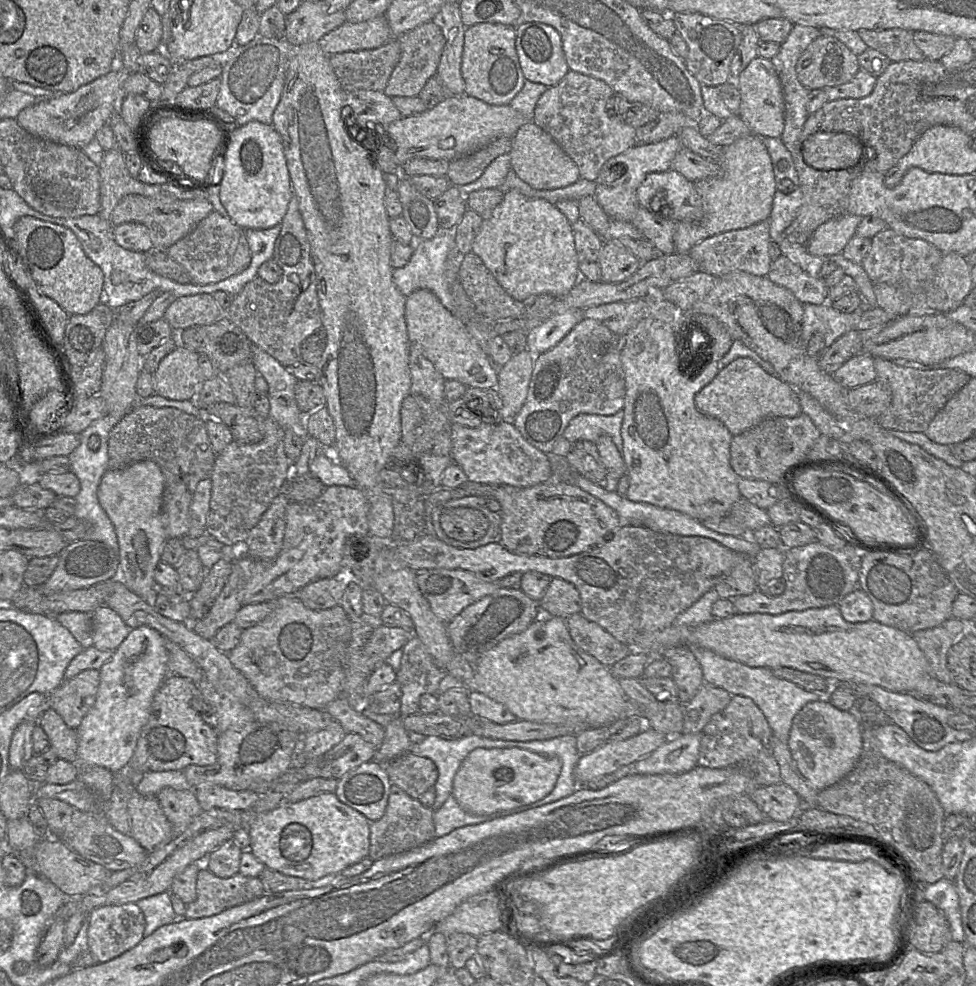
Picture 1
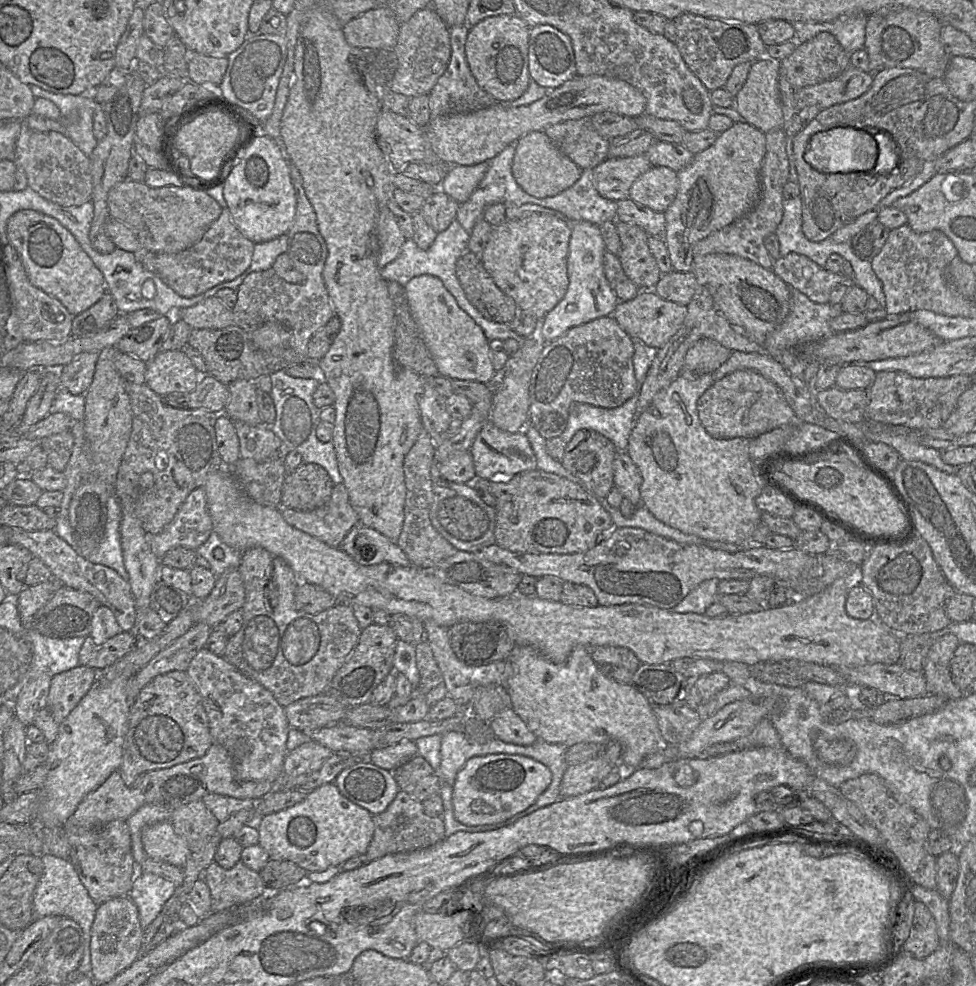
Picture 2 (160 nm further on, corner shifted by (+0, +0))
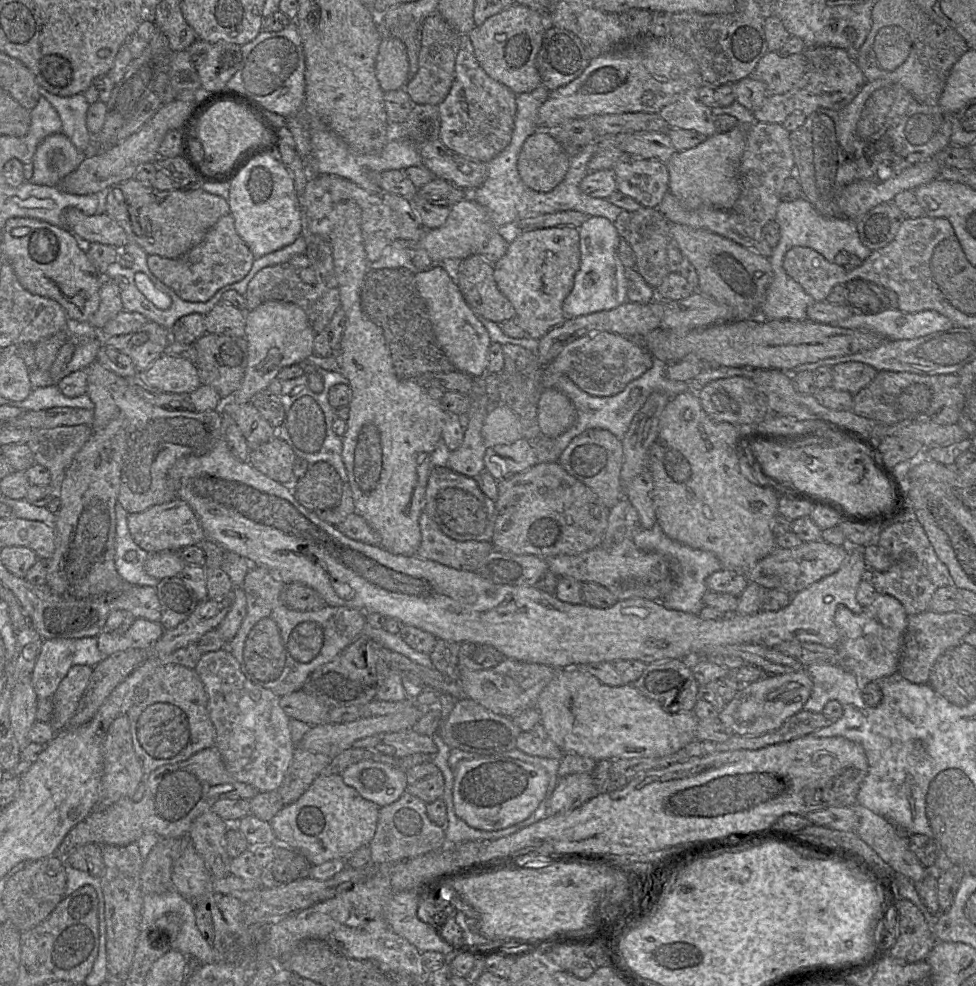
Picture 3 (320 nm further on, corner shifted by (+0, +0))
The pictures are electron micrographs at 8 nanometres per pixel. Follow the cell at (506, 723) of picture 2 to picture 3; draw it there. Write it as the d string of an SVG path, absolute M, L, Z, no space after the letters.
M539 723L529 731L519 734L517 749L531 756L560 760L564 752L550 739L544 727Z

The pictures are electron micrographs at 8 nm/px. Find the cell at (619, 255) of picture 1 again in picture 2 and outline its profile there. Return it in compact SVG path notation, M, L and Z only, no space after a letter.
M616 221L621 241L618 256L626 276L641 290L653 290L662 273L648 247L649 234L641 227Z

